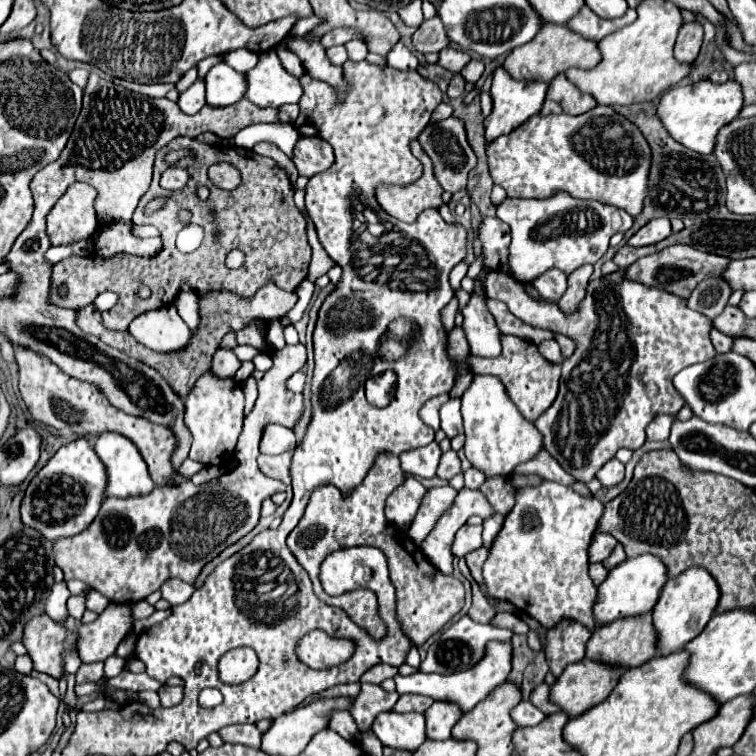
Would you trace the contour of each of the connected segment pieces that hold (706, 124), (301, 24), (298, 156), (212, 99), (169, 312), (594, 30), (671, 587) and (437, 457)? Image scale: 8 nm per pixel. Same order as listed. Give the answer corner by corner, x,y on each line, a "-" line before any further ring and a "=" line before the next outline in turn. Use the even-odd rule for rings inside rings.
705,79
695,85
669,89
659,101
657,117
661,119
663,127
677,143
685,145
687,149
691,149
695,153
709,155
713,151
717,131
723,125
731,123
739,115
741,107
743,107
743,91
737,81
729,79
727,83
715,85
709,79
=
313,15
313,17
309,17
309,19
299,19
299,21
297,21
295,25
293,25
291,33
293,33
293,35
299,35
299,37
301,37
301,35
305,35
305,33
307,33
307,31
309,31
311,27
315,27
317,23
319,23
319,19
317,19
315,15
=
301,137
293,149
293,163
299,175
313,177
331,165
331,145
317,137
=
223,61
213,65
203,81
207,89
207,105
211,107
227,107
243,97
243,75
235,73
235,69
=
175,305
147,311
133,319
129,333
145,347
157,353
183,351
191,343
191,331
179,317
=
583,7
569,23
567,27
579,35
583,35
585,39
591,41
601,41
605,35
621,29
623,25
631,23
631,11
627,11
623,17
619,19
599,19
591,9
=
689,569
683,575
667,581
653,609
653,625
655,625
659,653
669,655
681,651
683,645
695,639
709,623
717,601
719,601
719,587
705,569
-
691,615
693,615
693,627
691,627
=
437,441
429,443
427,447
411,449
399,455
401,467
405,473
417,475
417,477
435,477
439,461
441,461
441,447

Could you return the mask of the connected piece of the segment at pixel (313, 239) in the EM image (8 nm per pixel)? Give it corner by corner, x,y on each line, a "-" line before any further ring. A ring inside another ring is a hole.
311,223
307,225
307,235
309,235
309,245
313,247
313,259
311,259
311,265
309,265
309,277
311,277
311,281
315,283
317,277
325,275
335,263
331,261
331,257
327,257
323,245
321,245
319,239
317,239
315,227
313,227

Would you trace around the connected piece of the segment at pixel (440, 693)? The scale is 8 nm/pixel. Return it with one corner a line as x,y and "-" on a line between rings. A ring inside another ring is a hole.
495,643
495,645
489,645
487,657
483,657
483,661
479,661
479,665
475,665
475,667
471,667
467,671
451,673
451,675
415,671
413,675
402,676
397,674
393,679
396,684
396,691
400,695
409,693
427,695
427,697
433,697
435,701
455,703
455,705
459,705
461,713
467,713
483,697
487,697
489,691
493,691
497,685
505,683
509,671
511,671
511,643

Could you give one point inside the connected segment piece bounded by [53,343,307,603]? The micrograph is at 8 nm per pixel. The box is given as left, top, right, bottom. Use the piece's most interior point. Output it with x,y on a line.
134,545

